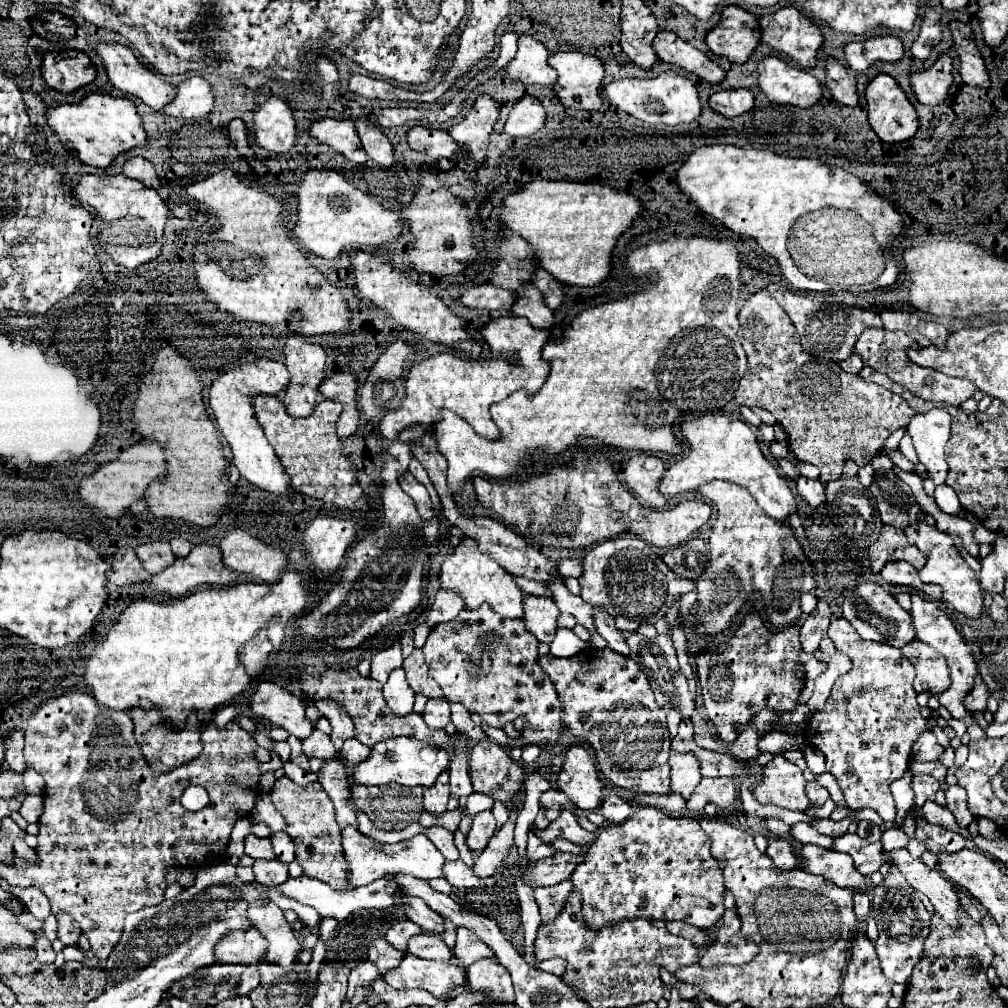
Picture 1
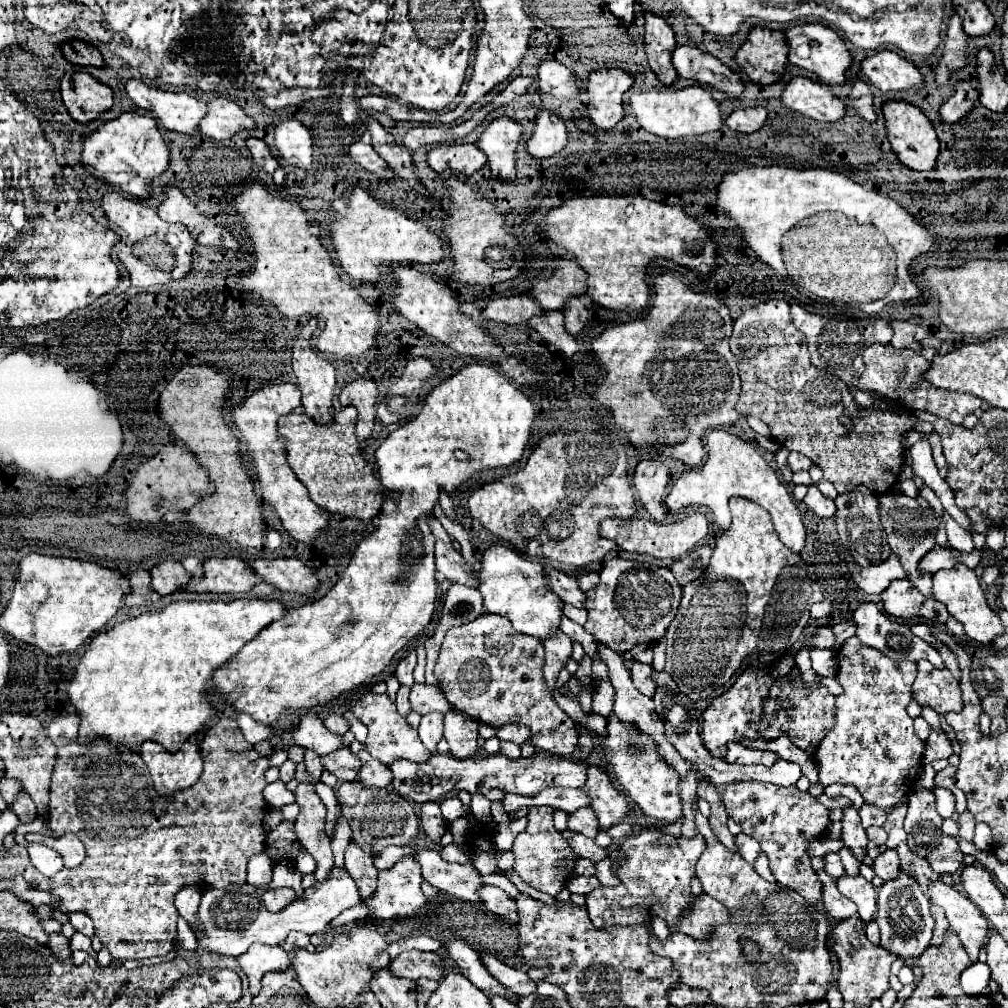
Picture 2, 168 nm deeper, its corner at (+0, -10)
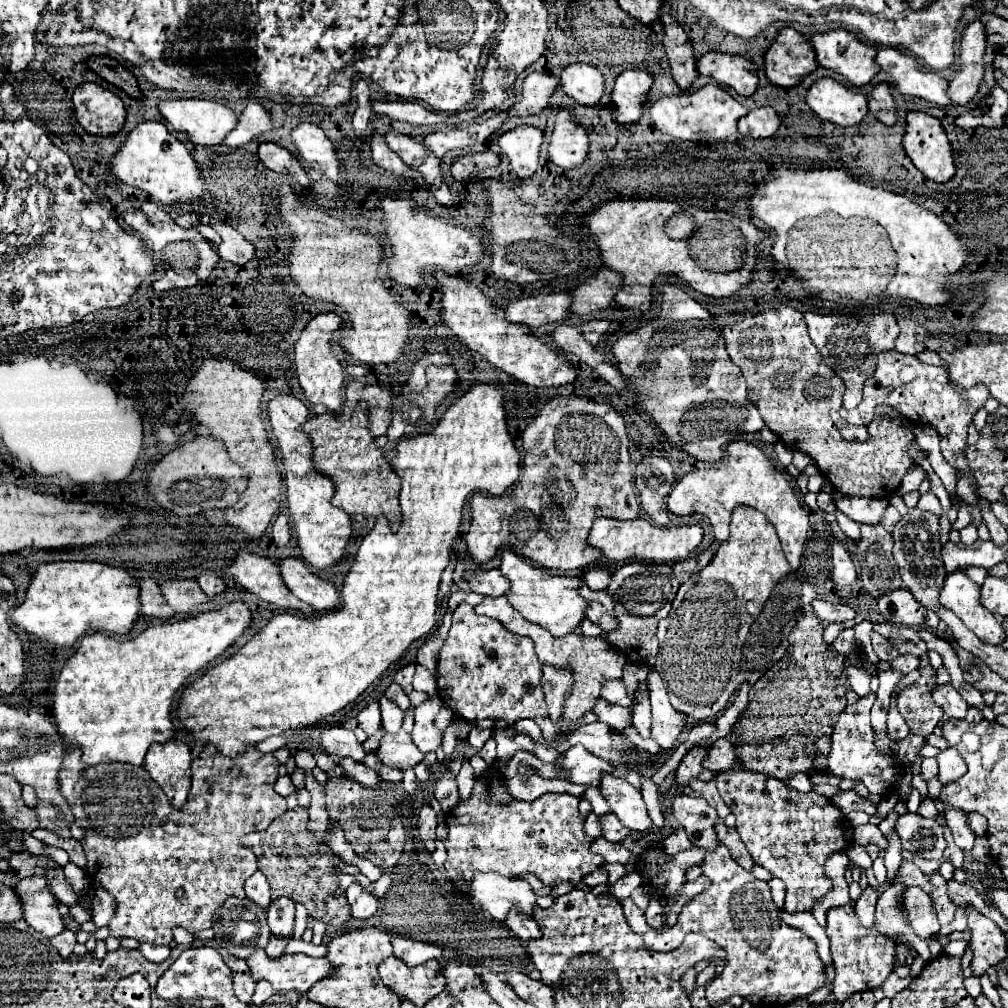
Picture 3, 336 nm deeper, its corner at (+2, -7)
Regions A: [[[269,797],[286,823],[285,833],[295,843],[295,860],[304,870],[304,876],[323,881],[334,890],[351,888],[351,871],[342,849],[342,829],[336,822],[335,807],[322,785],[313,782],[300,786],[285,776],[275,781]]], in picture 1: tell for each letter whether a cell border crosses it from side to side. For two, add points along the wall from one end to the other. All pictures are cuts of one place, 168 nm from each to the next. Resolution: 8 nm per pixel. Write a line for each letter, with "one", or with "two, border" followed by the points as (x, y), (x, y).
A: one

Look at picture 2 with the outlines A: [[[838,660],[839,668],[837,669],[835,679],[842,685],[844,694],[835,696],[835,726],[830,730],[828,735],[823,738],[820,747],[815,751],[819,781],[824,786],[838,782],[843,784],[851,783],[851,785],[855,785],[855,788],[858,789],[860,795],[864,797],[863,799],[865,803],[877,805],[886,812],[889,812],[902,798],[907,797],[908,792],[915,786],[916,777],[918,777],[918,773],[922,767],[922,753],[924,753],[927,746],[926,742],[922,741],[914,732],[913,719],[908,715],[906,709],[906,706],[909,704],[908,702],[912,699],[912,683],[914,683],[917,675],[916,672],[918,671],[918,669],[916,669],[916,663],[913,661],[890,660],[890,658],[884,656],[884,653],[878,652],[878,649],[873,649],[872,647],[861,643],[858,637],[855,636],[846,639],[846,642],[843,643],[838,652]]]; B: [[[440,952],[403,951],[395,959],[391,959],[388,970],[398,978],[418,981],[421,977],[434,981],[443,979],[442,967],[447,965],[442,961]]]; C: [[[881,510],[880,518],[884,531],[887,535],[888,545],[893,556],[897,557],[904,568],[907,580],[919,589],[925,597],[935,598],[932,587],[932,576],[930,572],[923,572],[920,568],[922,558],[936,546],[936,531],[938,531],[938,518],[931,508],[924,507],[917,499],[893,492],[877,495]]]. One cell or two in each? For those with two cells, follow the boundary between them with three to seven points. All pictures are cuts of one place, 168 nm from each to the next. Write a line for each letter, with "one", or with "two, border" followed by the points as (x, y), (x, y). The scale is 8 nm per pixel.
A: one
B: one
C: one

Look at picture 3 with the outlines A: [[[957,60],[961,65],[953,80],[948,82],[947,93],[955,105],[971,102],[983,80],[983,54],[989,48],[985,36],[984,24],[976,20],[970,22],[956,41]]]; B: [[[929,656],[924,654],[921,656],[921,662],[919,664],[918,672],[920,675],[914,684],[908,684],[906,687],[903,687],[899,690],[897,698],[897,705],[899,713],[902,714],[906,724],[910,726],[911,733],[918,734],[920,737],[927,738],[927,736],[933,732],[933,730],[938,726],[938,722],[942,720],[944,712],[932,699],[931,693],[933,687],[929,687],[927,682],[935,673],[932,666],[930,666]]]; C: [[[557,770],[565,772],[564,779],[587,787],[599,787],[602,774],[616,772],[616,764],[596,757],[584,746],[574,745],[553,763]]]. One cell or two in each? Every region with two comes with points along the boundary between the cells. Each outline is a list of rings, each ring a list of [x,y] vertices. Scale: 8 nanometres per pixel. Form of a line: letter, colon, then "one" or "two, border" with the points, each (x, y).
A: one
B: one
C: one

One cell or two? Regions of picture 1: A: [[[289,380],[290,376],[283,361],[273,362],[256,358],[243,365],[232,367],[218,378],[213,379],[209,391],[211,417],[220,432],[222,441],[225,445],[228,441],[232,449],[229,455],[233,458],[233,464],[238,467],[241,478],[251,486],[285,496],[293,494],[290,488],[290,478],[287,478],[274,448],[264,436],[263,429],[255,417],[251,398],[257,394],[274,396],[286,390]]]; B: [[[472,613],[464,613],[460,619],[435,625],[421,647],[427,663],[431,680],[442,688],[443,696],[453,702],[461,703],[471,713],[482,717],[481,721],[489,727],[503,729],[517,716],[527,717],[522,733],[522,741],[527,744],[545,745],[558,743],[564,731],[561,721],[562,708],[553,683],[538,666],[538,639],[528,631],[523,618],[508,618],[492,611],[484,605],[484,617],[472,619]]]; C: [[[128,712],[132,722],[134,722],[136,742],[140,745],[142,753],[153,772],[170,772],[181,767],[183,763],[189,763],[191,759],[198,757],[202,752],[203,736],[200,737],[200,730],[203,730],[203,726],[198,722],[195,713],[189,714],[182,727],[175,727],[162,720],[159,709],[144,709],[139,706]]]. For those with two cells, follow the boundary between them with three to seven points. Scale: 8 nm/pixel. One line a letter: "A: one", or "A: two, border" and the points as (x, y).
A: one
B: one
C: one

